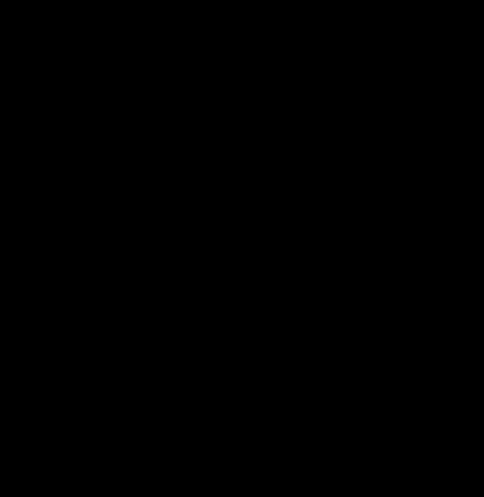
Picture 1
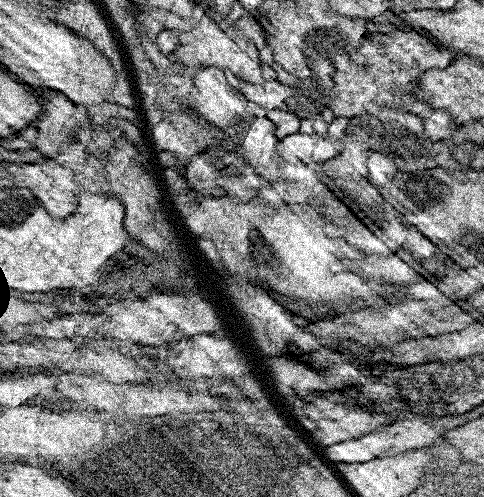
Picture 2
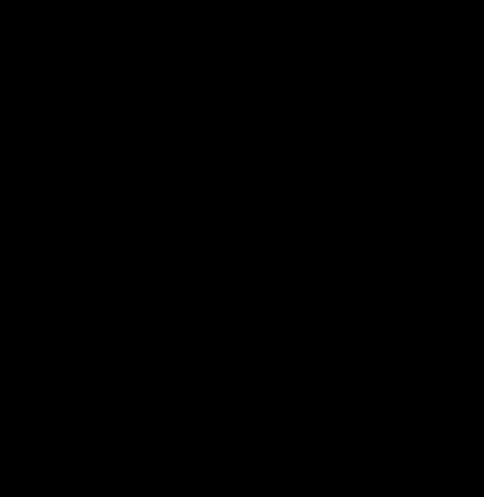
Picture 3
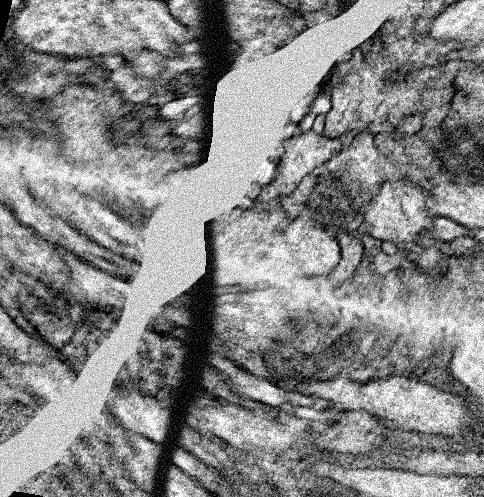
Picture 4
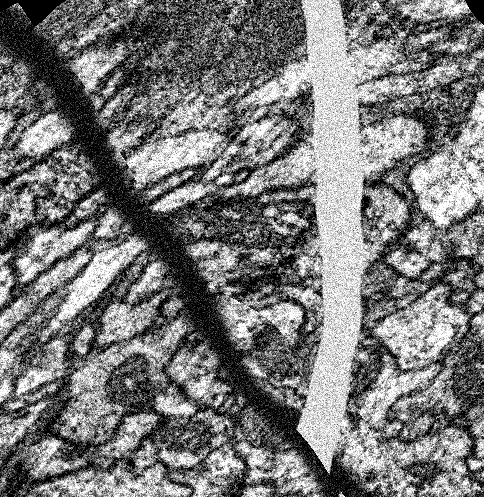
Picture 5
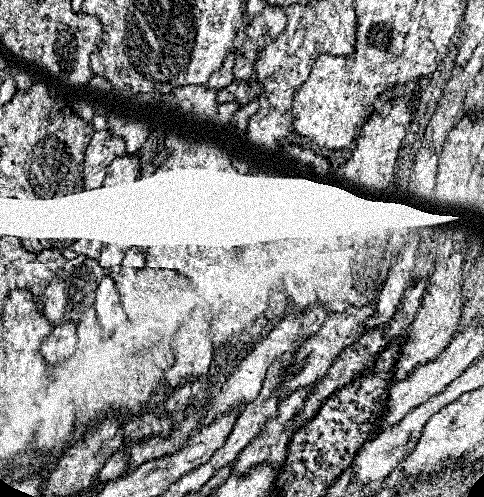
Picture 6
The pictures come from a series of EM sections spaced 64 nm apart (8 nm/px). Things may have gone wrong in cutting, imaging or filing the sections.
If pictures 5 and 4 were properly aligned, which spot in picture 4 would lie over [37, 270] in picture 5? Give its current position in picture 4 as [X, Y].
[102, 276]

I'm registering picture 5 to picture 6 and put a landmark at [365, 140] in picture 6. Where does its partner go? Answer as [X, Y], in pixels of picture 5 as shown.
[419, 149]

